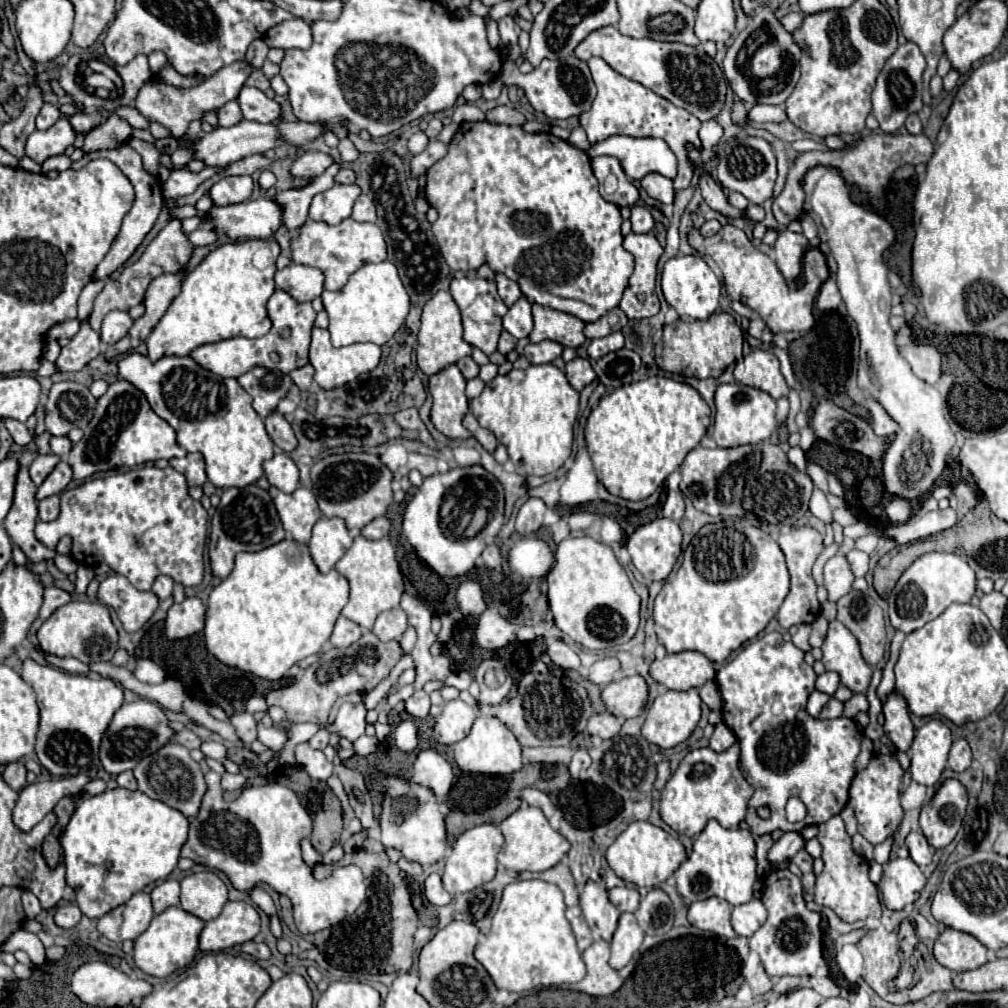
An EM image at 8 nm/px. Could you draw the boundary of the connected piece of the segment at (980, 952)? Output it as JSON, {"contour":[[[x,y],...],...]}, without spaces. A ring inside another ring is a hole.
{"contour":[[[948,928],[936,938],[934,958],[954,972],[964,972],[986,964],[988,950],[974,936]]]}

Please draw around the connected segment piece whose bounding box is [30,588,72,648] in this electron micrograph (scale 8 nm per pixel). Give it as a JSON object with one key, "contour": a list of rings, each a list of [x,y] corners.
{"contour":[[[46,588],[44,590],[44,604],[42,604],[42,608],[40,608],[40,614],[38,614],[38,620],[32,624],[32,630],[30,630],[30,634],[32,634],[32,642],[34,642],[34,646],[38,648],[38,642],[36,642],[36,638],[34,638],[34,634],[36,634],[36,630],[38,630],[38,626],[56,610],[56,608],[60,608],[62,604],[68,604],[72,600],[72,596],[70,596],[70,592],[66,592],[66,590],[62,590],[62,588]]]}

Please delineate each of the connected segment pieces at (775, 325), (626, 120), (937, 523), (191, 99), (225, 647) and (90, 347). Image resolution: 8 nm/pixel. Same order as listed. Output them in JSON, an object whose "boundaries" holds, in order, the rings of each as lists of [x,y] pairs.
{"boundaries":[[[[726,224],[722,230],[710,238],[700,236],[696,228],[688,232],[688,244],[698,252],[698,254],[708,254],[714,258],[714,262],[720,266],[722,276],[724,276],[724,286],[726,292],[732,300],[738,300],[746,304],[750,310],[754,310],[772,332],[808,332],[814,326],[814,298],[816,294],[810,292],[808,286],[802,286],[798,290],[790,290],[784,276],[780,274],[776,262],[762,254],[748,238],[746,234],[732,226]]],[[[590,58],[588,68],[592,72],[592,80],[598,88],[598,94],[592,102],[592,108],[586,110],[586,114],[580,114],[580,126],[586,130],[588,140],[602,142],[612,134],[622,134],[622,136],[632,136],[632,138],[662,138],[670,150],[678,158],[678,178],[674,178],[674,188],[682,190],[690,186],[690,180],[694,176],[694,164],[688,158],[686,144],[690,142],[698,152],[702,152],[702,144],[698,138],[700,130],[700,120],[694,114],[688,114],[684,108],[674,106],[666,98],[654,94],[650,88],[642,86],[640,82],[634,82],[616,70],[612,70],[602,58]]],[[[929,496],[926,498],[919,511],[914,514],[906,524],[890,524],[884,534],[898,544],[908,544],[914,540],[922,540],[952,528],[958,522],[956,512],[952,508],[939,509],[938,501]]],[[[234,62],[230,66],[224,66],[222,70],[218,70],[218,74],[212,74],[210,78],[206,78],[202,84],[198,86],[192,86],[192,88],[176,88],[176,86],[170,86],[166,82],[158,82],[158,80],[152,80],[148,82],[140,92],[138,92],[138,98],[136,98],[136,104],[134,108],[146,116],[150,122],[158,122],[162,126],[166,126],[174,138],[182,136],[186,130],[188,130],[188,124],[192,120],[200,120],[204,114],[208,112],[216,112],[220,110],[226,102],[230,100],[236,100],[238,92],[242,90],[244,86],[244,80],[248,78],[248,74],[252,72],[252,68],[244,62]]],[[[286,538],[260,552],[242,552],[234,558],[234,570],[222,580],[208,598],[204,616],[206,650],[222,664],[250,672],[258,678],[280,680],[294,664],[310,654],[318,654],[328,642],[334,622],[348,602],[348,580],[336,570],[320,574],[310,558],[308,546]]],[[[84,322],[80,332],[62,348],[56,360],[56,368],[58,372],[78,372],[98,354],[102,354],[100,336],[88,326],[88,322]]]]}

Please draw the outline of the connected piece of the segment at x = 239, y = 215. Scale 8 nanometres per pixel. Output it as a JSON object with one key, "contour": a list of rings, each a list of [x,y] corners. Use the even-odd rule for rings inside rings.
{"contour":[[[258,198],[258,200],[246,200],[240,204],[230,204],[230,206],[212,206],[204,216],[218,234],[226,234],[232,240],[238,238],[268,238],[278,230],[282,224],[282,208],[270,200],[270,198]]]}

